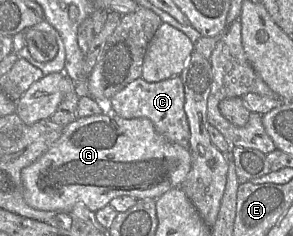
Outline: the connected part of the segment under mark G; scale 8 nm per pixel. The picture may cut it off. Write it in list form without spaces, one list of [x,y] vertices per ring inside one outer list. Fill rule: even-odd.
[[[105,110],[99,115],[77,118],[66,126],[60,138],[43,155],[22,169],[21,179],[24,199],[32,208],[70,213],[75,204],[82,202],[96,212],[118,196],[156,200],[172,188],[180,187],[190,169],[189,148],[168,141],[156,131],[149,119],[126,119]]]

